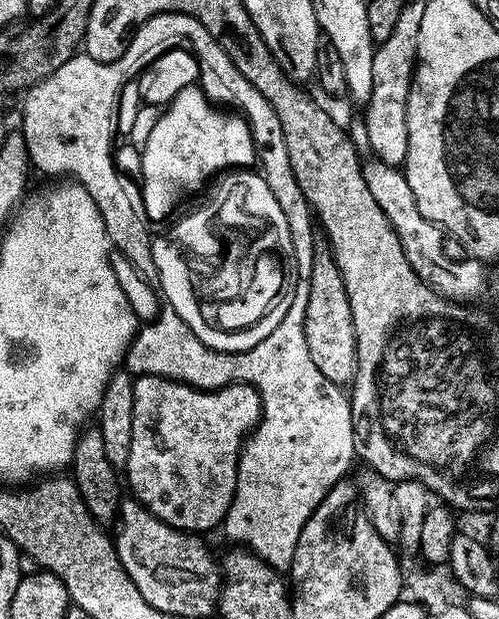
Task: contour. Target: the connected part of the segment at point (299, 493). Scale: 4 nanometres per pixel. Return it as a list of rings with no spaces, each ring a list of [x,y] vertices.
[[[236,78],[236,82],[240,82],[240,86],[236,86],[236,90],[240,90],[240,98],[244,98],[244,106],[248,106],[243,117],[252,130],[253,140],[260,138],[260,143],[256,145],[259,169],[266,184],[270,184],[270,192],[274,192],[274,200],[278,200],[278,208],[282,208],[286,224],[290,228],[296,277],[294,300],[286,316],[282,316],[282,324],[278,324],[278,328],[274,328],[274,332],[270,332],[270,336],[266,336],[262,344],[237,354],[223,354],[220,350],[202,344],[202,340],[194,336],[182,316],[178,316],[171,308],[161,309],[153,320],[145,321],[137,329],[126,355],[126,370],[133,376],[154,374],[163,378],[175,378],[177,382],[184,382],[195,390],[220,390],[234,382],[246,382],[260,393],[260,423],[244,440],[244,449],[240,452],[240,463],[236,469],[236,491],[228,514],[224,517],[222,531],[224,530],[226,537],[236,541],[233,543],[251,550],[261,560],[284,572],[294,560],[294,550],[303,525],[310,520],[311,514],[327,496],[328,490],[348,474],[352,460],[357,457],[356,429],[352,423],[349,395],[341,387],[326,380],[322,372],[318,372],[314,360],[310,360],[310,348],[306,348],[306,302],[310,300],[310,268],[314,260],[312,207],[308,205],[306,196],[302,196],[298,180],[294,180],[294,168],[290,168],[290,156],[286,152],[286,136],[282,136],[282,124],[278,121],[274,108],[270,108],[266,96],[262,96],[262,92],[258,92],[258,88],[251,86],[244,78]]]

